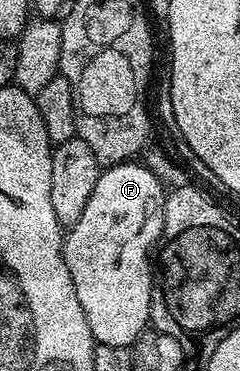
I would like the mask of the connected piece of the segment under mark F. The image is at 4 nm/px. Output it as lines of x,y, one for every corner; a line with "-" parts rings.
127,162
125,164
112,164
103,167
98,173
96,190
92,190
92,198
88,198
88,206
84,206
84,214
65,233
62,241
62,253
64,262
68,266
68,274
72,274
72,286
76,286
76,299
80,301
80,307
84,309
84,318
88,318
88,330
92,330
95,344
104,346
120,346
121,348
130,348
134,339
144,331
147,331
150,324
150,299
154,289
155,277
152,275
152,253
156,245
162,239
162,227
164,226
164,214
166,213
166,197
168,195
163,181
159,180
152,170
147,168
142,162

